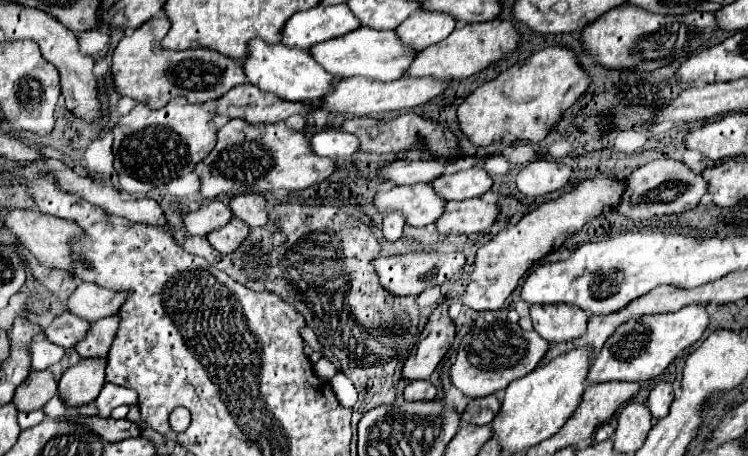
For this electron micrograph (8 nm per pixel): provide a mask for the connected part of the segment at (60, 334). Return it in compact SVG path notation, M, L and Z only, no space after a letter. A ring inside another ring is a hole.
M63 312L45 330L45 336L47 336L47 340L51 340L57 346L75 348L75 344L81 342L87 336L89 326L91 324L87 320L81 320L75 314L71 314L71 312Z

